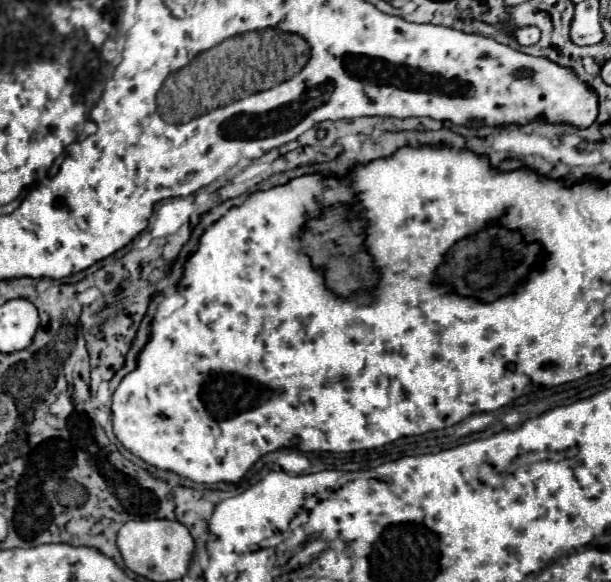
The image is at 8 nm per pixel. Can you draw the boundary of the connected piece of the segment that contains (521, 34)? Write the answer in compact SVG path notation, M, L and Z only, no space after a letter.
M526 26L520 28L520 30L516 30L516 32L514 32L514 38L516 38L522 46L532 46L532 44L536 44L536 42L540 40L540 30L534 26Z

